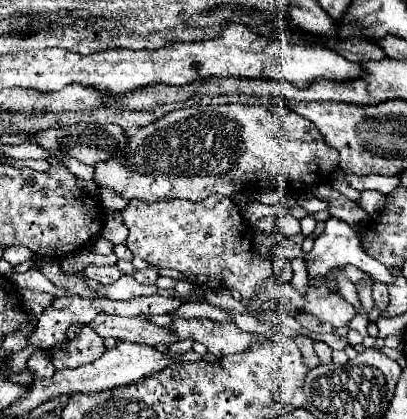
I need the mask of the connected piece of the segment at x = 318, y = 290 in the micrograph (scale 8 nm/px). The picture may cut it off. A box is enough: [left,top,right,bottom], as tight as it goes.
[303,281,355,327]

